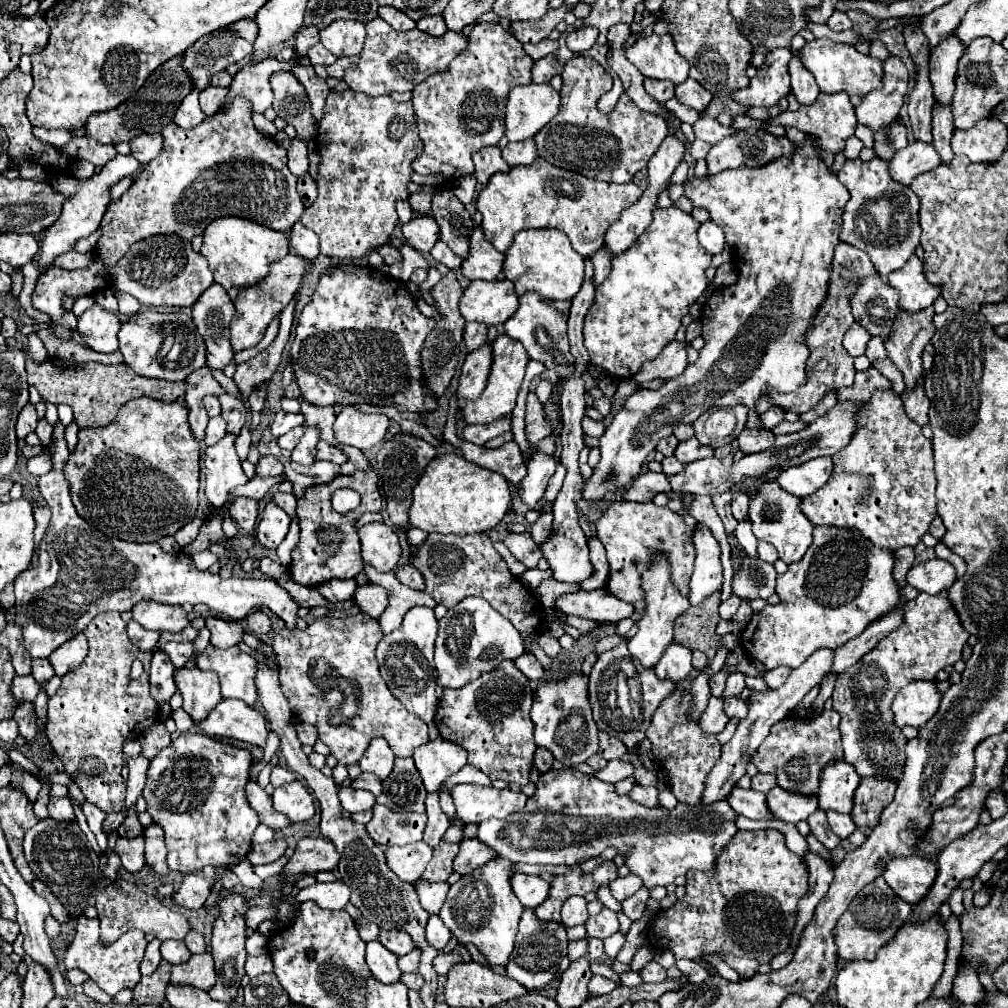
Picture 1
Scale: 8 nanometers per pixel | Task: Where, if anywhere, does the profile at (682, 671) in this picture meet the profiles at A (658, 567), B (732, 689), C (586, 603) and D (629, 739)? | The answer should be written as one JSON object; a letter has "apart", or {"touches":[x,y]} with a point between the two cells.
{"A":{"touches":[662,654]},"B":"apart","C":"apart","D":{"touches":[661,678]}}

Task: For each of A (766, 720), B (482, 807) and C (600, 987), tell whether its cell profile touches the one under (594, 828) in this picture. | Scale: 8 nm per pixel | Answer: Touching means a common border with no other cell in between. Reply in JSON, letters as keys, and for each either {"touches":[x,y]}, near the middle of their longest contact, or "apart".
{"A":{"touches":[713,802]},"B":{"touches":[507,816]},"C":"apart"}

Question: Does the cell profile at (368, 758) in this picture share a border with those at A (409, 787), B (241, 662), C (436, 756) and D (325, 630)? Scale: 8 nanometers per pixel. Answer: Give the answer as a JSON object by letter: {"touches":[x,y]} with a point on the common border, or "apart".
{"A":{"touches":[391,770]},"B":"apart","C":"apart","D":{"touches":[375,738]}}

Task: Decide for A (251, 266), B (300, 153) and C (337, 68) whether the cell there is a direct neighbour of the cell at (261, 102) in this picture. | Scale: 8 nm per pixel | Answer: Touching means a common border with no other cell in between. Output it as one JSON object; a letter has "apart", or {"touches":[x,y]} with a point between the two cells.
{"A":"apart","B":"apart","C":"apart"}

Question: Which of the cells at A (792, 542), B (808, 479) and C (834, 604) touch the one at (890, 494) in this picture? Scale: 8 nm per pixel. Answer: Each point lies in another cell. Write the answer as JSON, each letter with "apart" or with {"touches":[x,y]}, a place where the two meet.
{"A":{"touches":[803,514]},"B":{"touches":[824,483]},"C":{"touches":[859,533]}}

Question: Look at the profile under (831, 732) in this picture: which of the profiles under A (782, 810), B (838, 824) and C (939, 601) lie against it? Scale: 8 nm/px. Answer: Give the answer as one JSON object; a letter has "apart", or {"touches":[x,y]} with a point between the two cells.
{"A":{"touches":[794,793]},"B":"apart","C":{"touches":[839,727]}}

